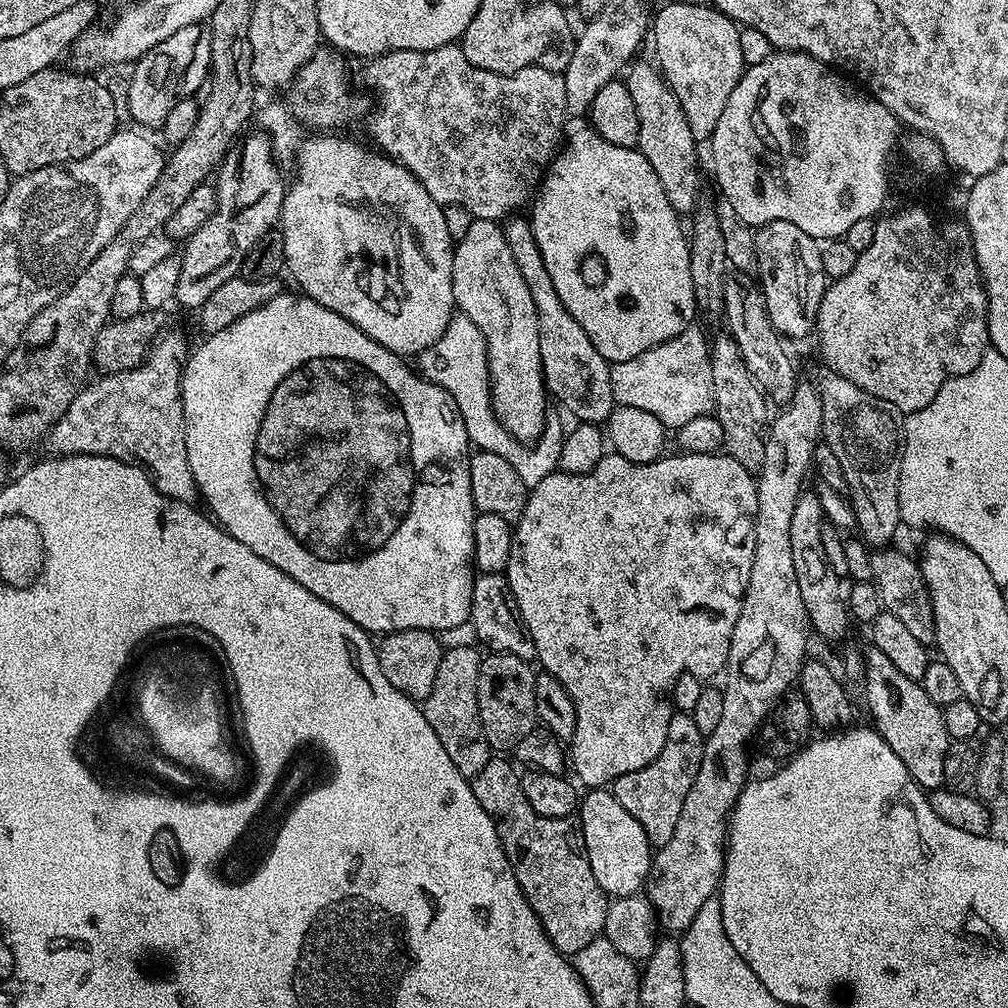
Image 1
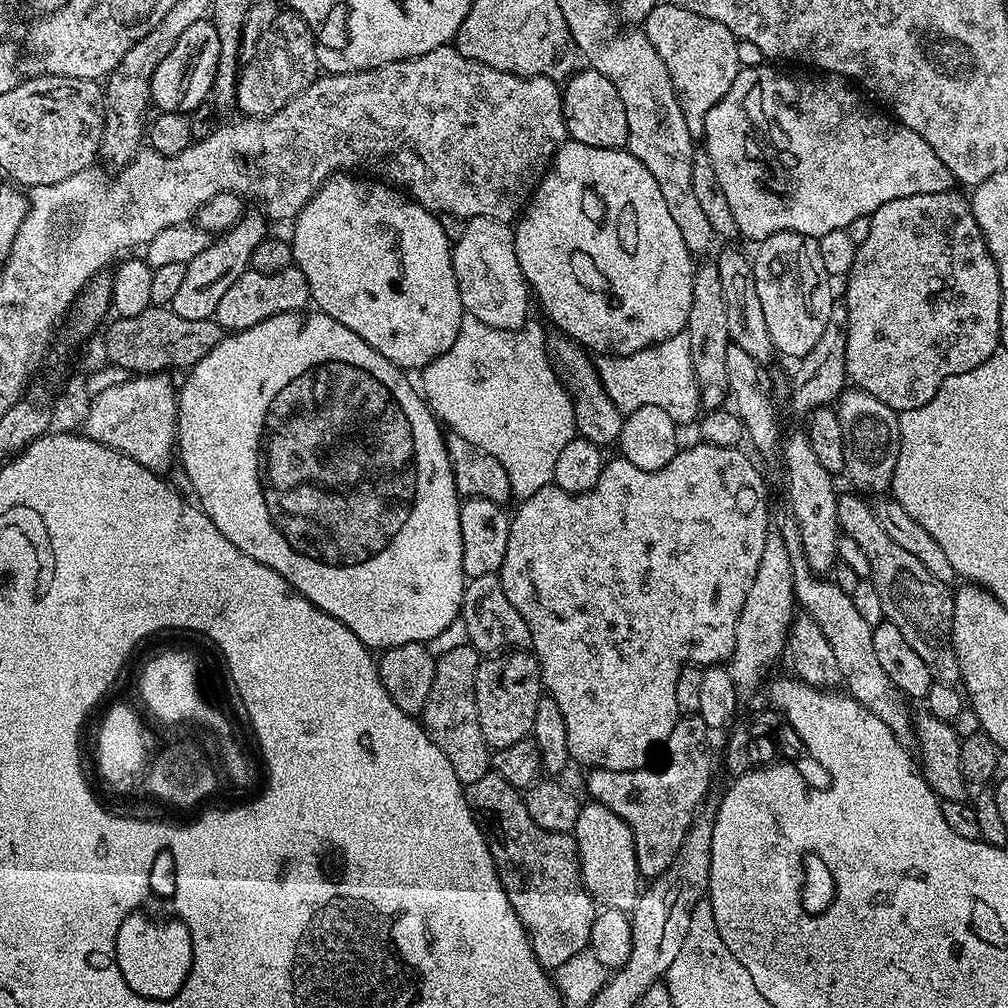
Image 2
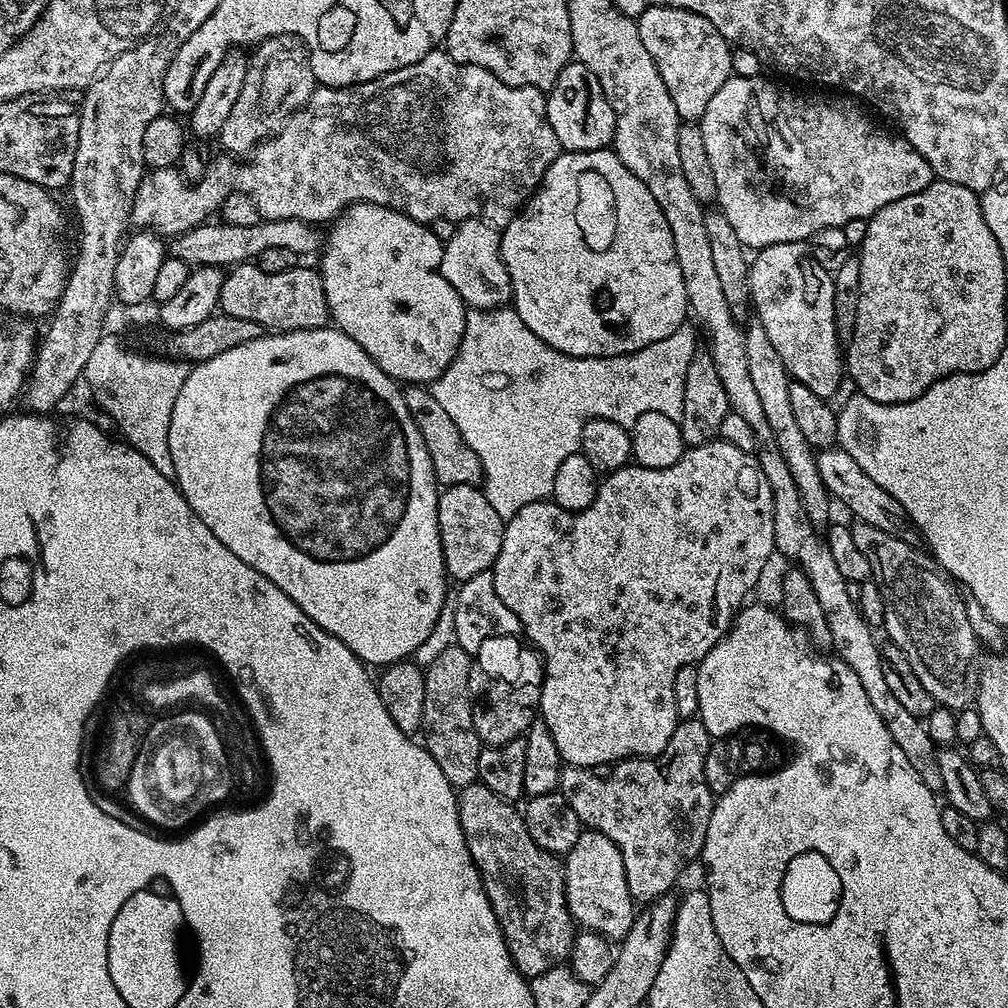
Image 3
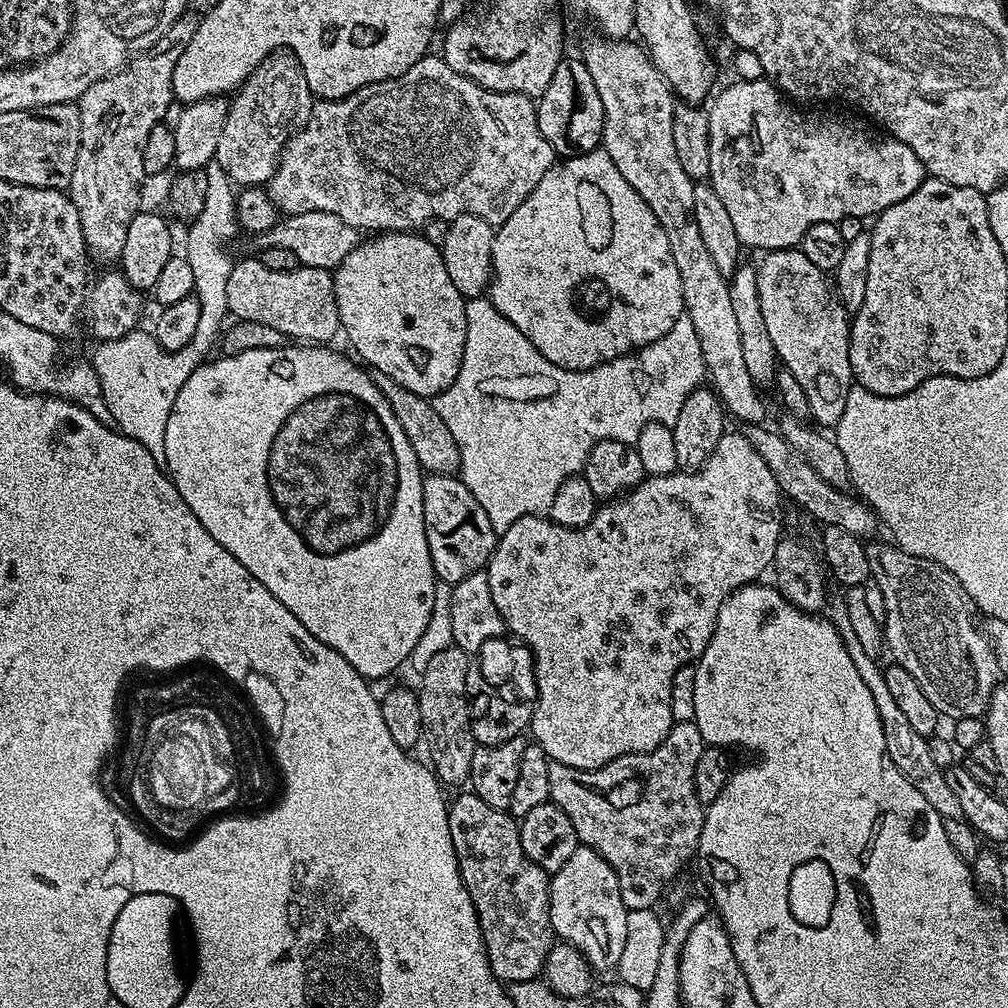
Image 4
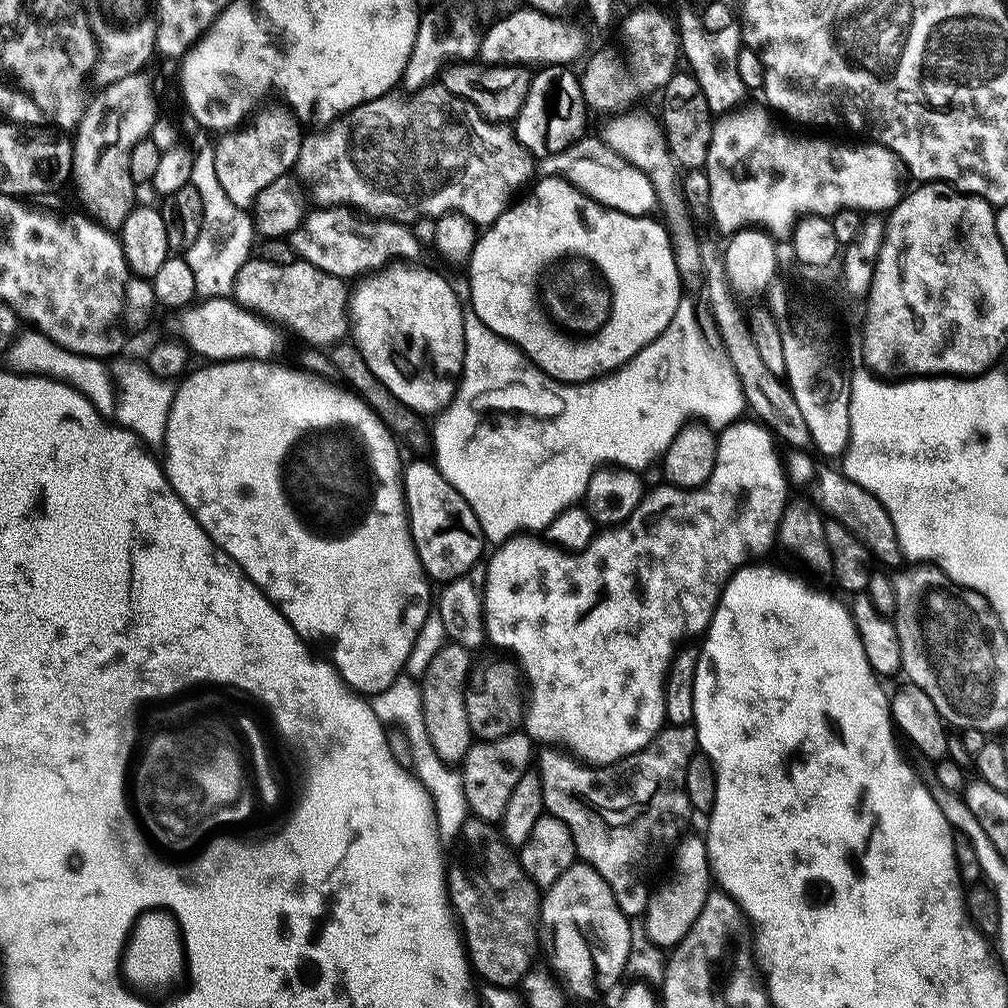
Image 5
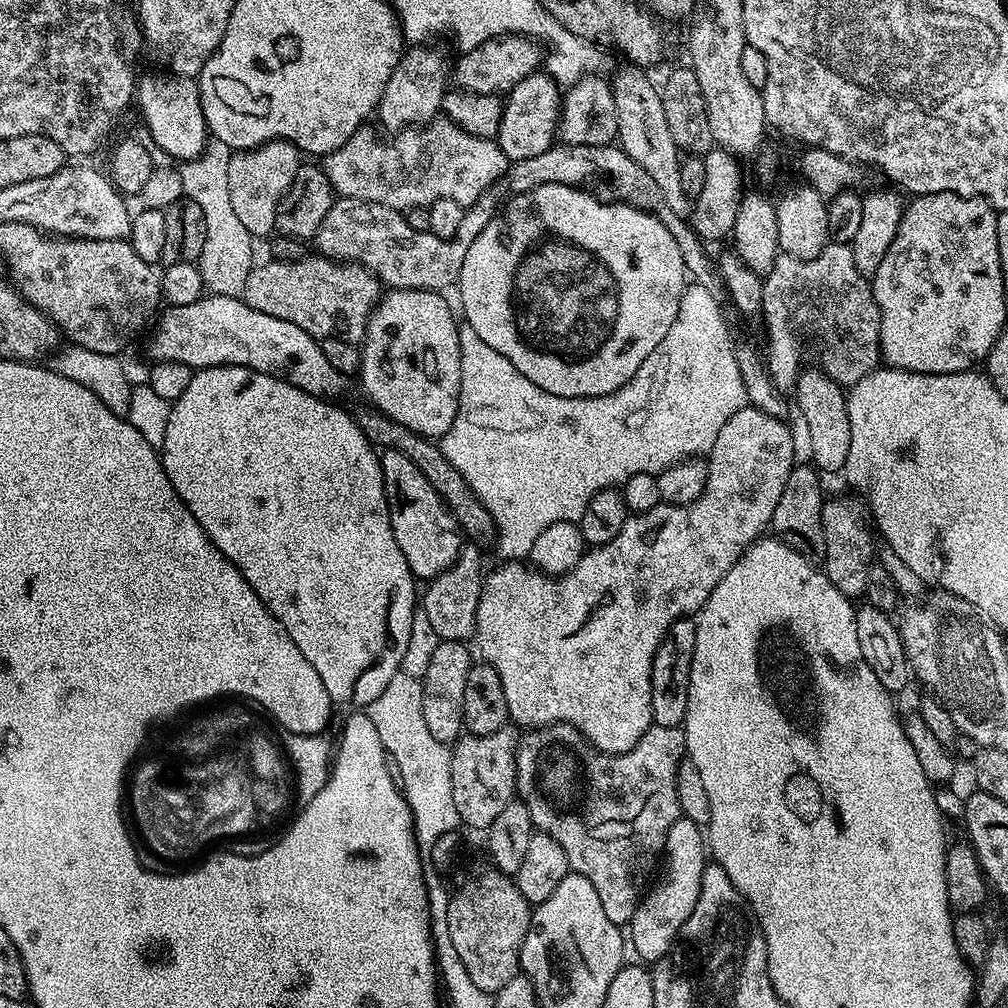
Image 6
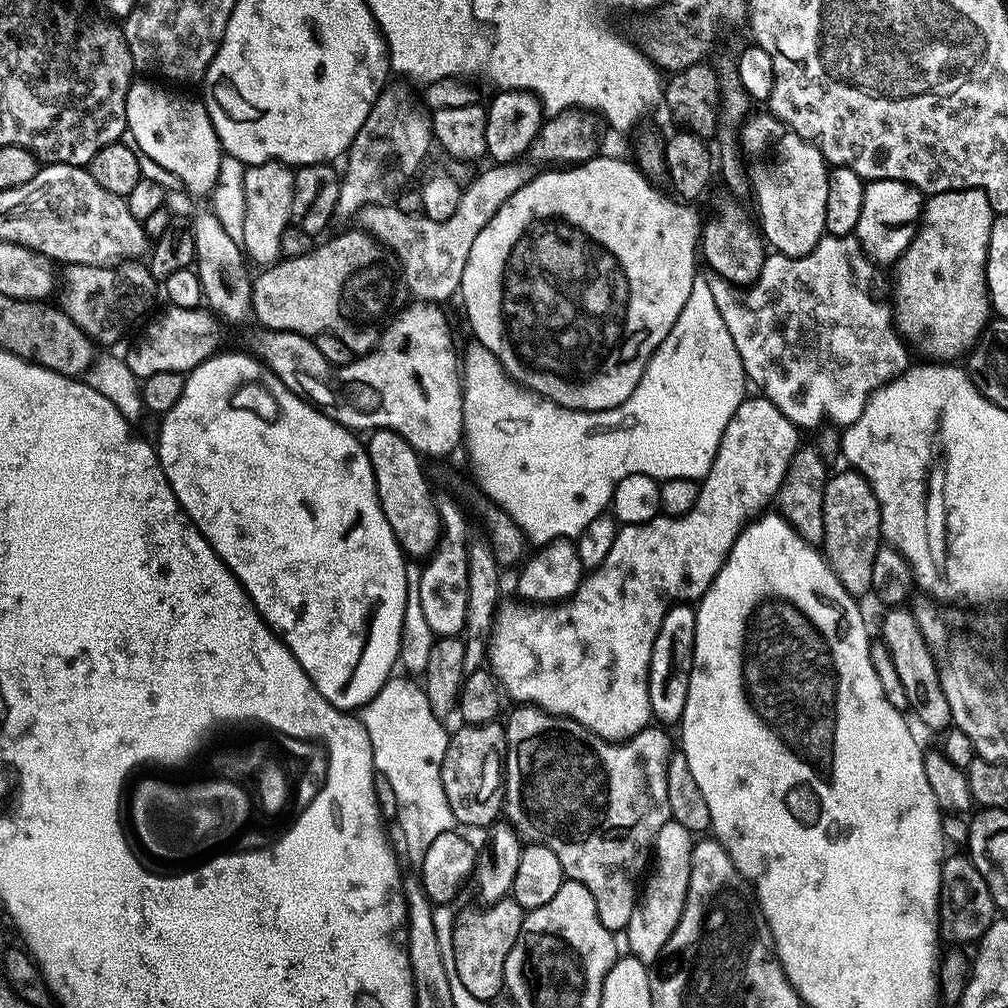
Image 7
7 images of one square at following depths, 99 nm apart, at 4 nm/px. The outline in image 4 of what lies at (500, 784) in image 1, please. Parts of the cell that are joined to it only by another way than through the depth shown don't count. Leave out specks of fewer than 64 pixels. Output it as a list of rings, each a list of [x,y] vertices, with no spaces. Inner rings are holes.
[[[464,791],[448,806],[450,838],[454,842],[460,877],[480,919],[492,972],[501,982],[537,979],[545,971],[547,956],[554,945],[549,873],[526,858],[517,817],[503,808],[486,806],[476,792]]]

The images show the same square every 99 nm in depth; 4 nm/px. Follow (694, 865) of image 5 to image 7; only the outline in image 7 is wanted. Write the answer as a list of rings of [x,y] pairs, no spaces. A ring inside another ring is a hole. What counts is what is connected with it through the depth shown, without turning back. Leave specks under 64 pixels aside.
[[[671,818],[656,835],[654,867],[643,881],[636,909],[634,914],[630,914],[626,929],[627,951],[647,966],[655,965],[659,960],[666,942],[670,942],[670,934],[674,934],[682,918],[682,910],[686,906],[686,892],[690,890],[690,854],[693,843],[694,833],[686,830],[686,826],[678,826],[678,822]]]

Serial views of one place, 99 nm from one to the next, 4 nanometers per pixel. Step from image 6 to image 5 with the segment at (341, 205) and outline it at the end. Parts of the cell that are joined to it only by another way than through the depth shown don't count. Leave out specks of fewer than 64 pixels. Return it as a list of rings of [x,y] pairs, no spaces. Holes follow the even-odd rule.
[[[326,206],[307,213],[303,222],[291,232],[289,244],[299,259],[318,266],[326,273],[349,279],[358,272],[364,274],[382,268],[395,260],[412,260],[420,245],[411,229],[396,221],[370,219],[343,206]]]

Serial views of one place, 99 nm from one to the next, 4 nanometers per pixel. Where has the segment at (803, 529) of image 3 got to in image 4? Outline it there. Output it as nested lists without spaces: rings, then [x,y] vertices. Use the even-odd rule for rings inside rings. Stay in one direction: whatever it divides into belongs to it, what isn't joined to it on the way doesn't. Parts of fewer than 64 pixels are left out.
[[[838,602],[833,606],[830,619],[841,638],[844,639],[844,648],[850,654],[858,674],[862,674],[862,682],[866,682],[866,690],[870,690],[870,694],[874,698],[874,706],[878,706],[878,714],[886,738],[886,750],[890,754],[894,766],[898,766],[898,770],[916,787],[918,794],[922,794],[922,798],[926,798],[926,802],[930,802],[930,806],[934,806],[936,813],[945,820],[963,817],[962,806],[958,806],[958,798],[954,798],[954,790],[950,790],[950,782],[946,782],[945,769],[940,768],[938,763],[934,762],[929,737],[918,734],[918,730],[914,730],[914,726],[910,726],[910,721],[902,715],[901,708],[894,703],[890,689],[886,687],[886,678],[881,665],[876,665],[877,657],[866,654],[866,650],[858,642],[844,602]]]

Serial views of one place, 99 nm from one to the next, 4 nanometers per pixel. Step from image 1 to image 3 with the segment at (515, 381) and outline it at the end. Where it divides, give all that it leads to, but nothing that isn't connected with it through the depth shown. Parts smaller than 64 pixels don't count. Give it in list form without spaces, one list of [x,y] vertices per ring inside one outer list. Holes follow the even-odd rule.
[[[461,220],[454,238],[444,244],[440,272],[468,308],[502,308],[511,301],[510,274],[502,262],[500,232],[482,220]]]

